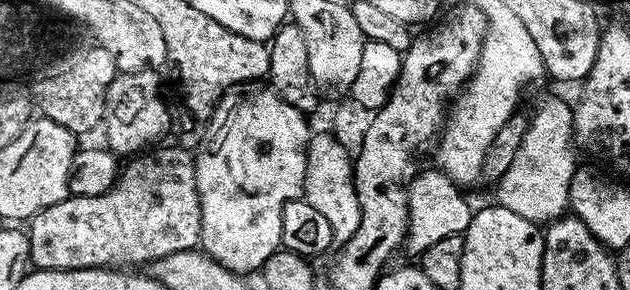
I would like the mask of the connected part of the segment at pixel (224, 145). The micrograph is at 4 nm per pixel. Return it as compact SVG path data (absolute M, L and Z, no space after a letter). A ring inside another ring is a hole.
M265 90L265 92L252 92L249 96L244 96L224 117L215 125L214 131L211 133L210 139L207 141L208 152L201 151L198 156L196 166L196 185L200 191L200 242L199 247L210 258L214 258L222 266L226 266L231 272L239 272L241 274L249 274L255 270L263 269L266 258L270 258L270 254L274 254L281 247L280 235L282 234L282 210L291 200L298 200L304 196L304 180L308 176L308 147L310 141L310 131L308 132L308 124L305 113L298 111L294 106L290 106L290 102L286 102L277 92Z

